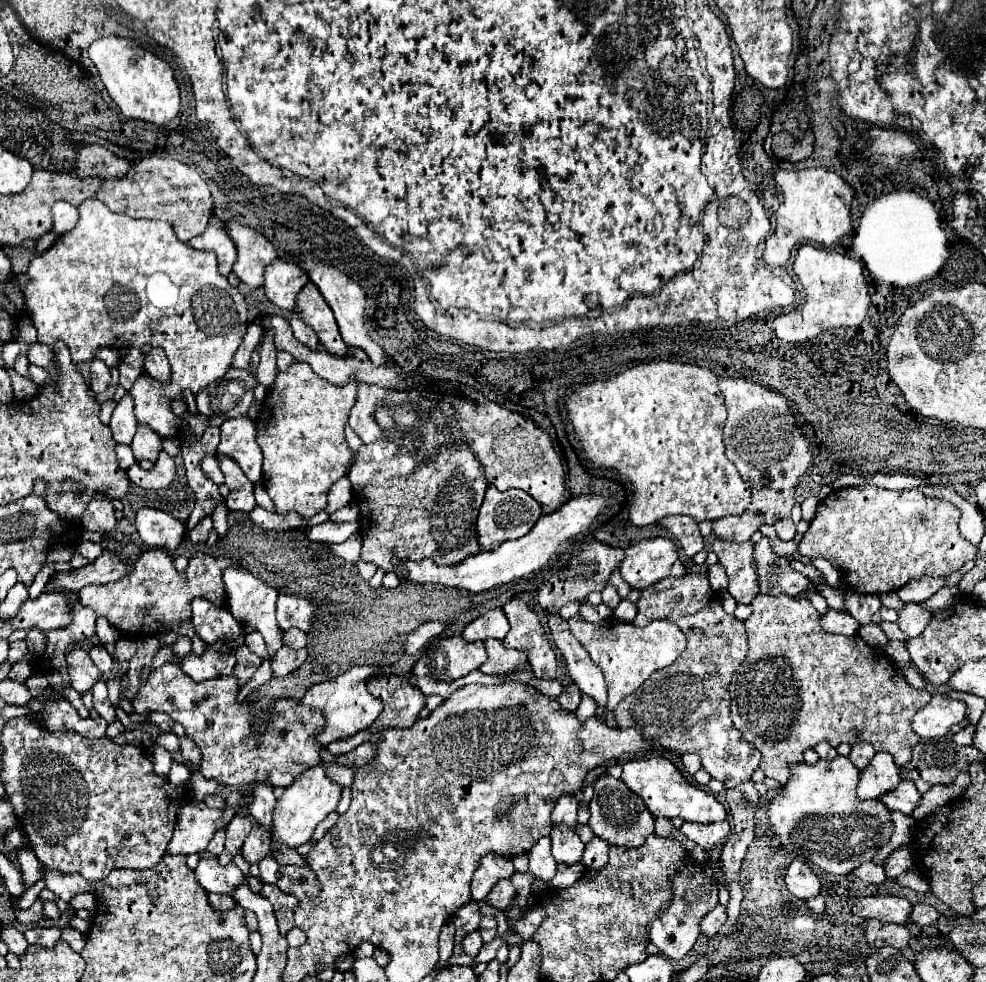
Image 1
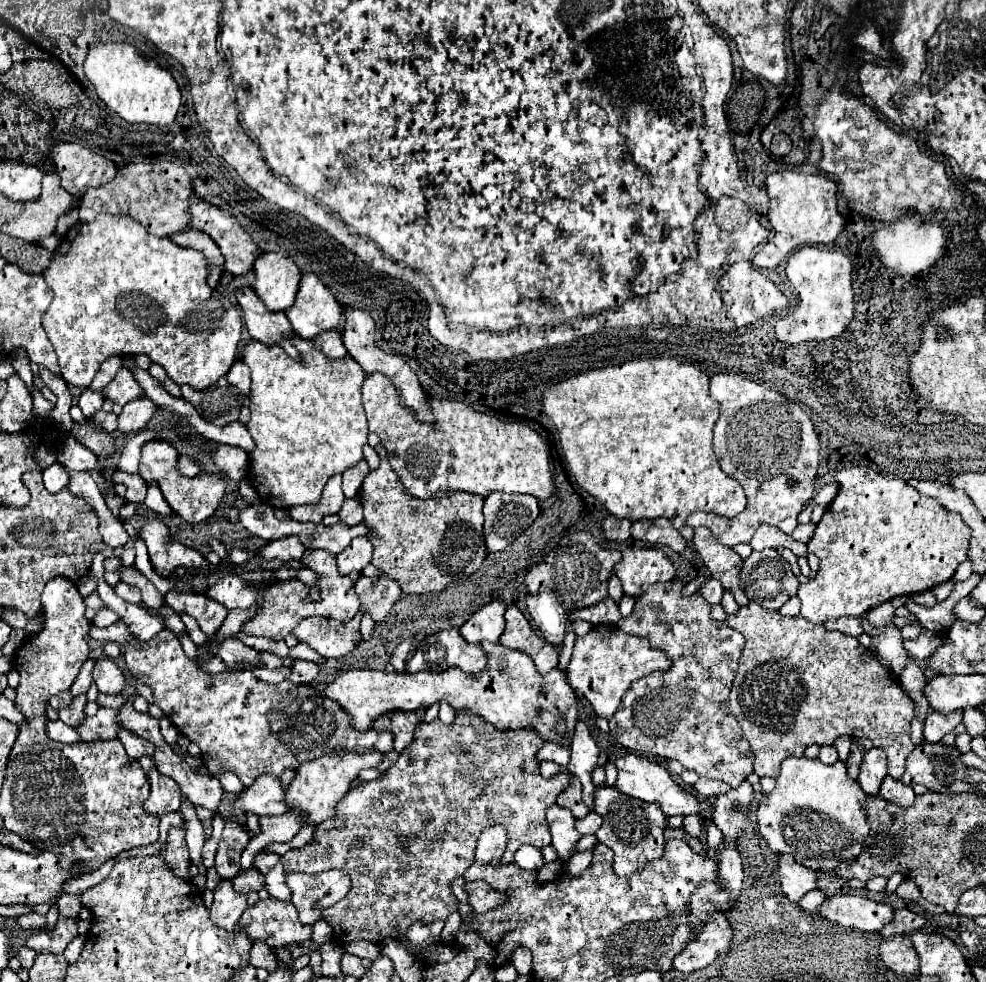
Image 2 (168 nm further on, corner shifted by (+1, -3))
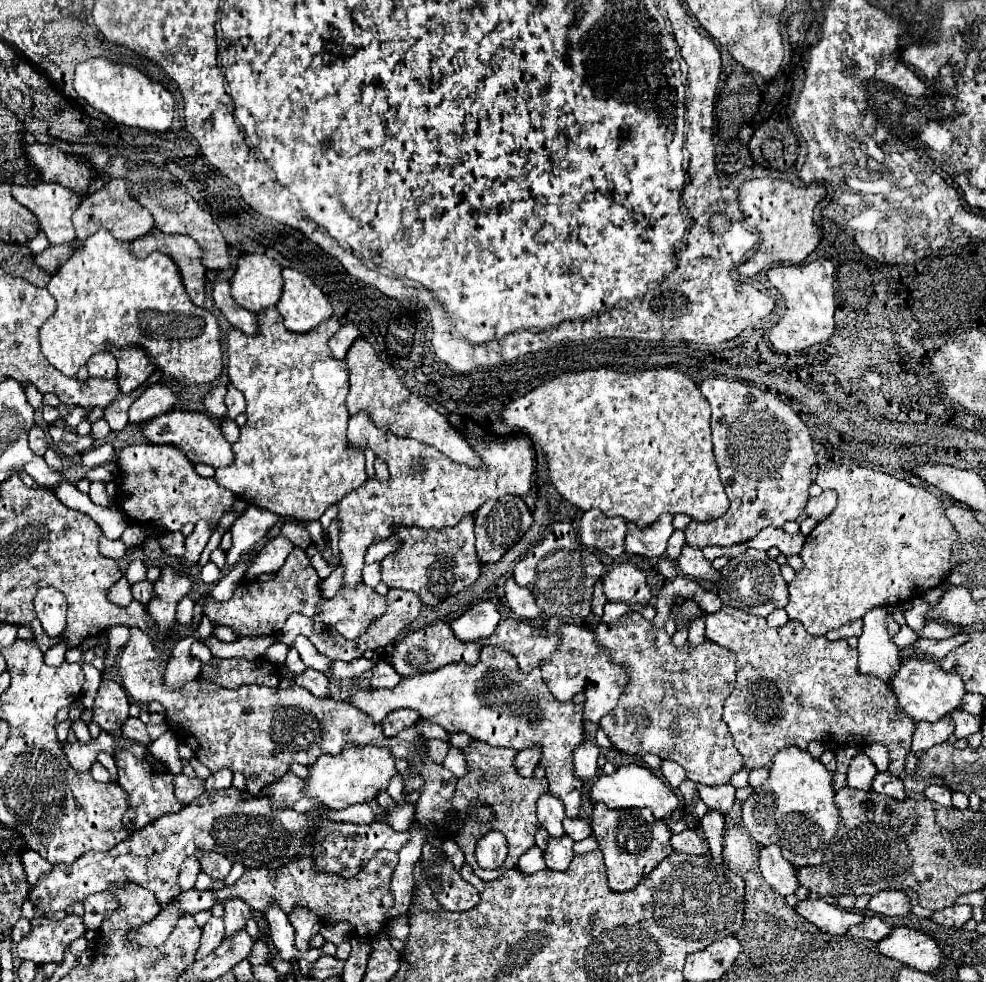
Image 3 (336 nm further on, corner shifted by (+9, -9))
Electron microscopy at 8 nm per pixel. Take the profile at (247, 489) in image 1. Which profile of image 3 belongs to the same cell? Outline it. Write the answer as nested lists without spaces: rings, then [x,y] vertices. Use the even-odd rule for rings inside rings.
[[[169,411],[165,415],[153,417],[147,423],[141,423],[141,433],[157,445],[163,443],[171,443],[177,447],[183,447],[185,455],[189,457],[191,463],[205,463],[211,467],[223,467],[229,465],[233,461],[233,453],[231,453],[231,445],[225,441],[221,427],[217,421],[213,421],[207,413],[197,413],[197,411]],[[187,435],[191,435],[187,439]]]

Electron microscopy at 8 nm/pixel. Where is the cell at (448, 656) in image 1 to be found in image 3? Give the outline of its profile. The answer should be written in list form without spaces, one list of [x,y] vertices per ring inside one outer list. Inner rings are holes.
[[[437,621],[433,625],[427,625],[423,629],[417,629],[413,633],[407,633],[393,649],[393,655],[391,655],[391,665],[395,667],[395,671],[401,675],[401,677],[413,677],[417,673],[427,673],[427,671],[435,671],[443,665],[449,665],[449,663],[467,663],[467,665],[475,665],[477,659],[479,659],[479,651],[481,647],[477,643],[471,643],[471,641],[461,641],[453,635],[449,623],[443,623],[443,621]]]

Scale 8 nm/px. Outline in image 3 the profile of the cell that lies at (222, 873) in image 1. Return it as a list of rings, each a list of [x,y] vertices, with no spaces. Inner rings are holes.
[[[211,917],[203,929],[203,937],[201,937],[201,945],[195,953],[195,959],[203,959],[205,955],[209,955],[211,951],[215,951],[221,941],[223,941],[225,929],[223,929],[223,919],[221,917]]]

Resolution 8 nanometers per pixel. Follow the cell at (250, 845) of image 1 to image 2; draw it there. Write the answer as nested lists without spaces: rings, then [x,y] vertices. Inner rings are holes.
[[[255,867],[249,869],[241,869],[235,877],[233,877],[233,887],[241,889],[243,893],[249,891],[259,891],[259,887],[263,887],[265,877],[261,877],[261,871],[257,871]]]

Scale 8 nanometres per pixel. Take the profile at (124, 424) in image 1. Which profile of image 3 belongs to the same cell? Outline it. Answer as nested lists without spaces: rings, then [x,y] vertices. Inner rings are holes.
[[[155,383],[143,391],[143,395],[129,409],[129,423],[145,423],[157,415],[171,411],[179,403],[179,393],[167,383]]]

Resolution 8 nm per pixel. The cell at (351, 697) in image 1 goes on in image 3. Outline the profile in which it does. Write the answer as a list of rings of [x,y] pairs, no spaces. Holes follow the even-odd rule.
[[[483,647],[481,649],[481,657],[477,665],[465,665],[465,663],[457,663],[457,665],[445,665],[433,673],[421,673],[415,677],[403,677],[401,683],[393,689],[369,689],[369,691],[357,691],[355,695],[351,695],[351,705],[355,705],[357,709],[365,711],[371,719],[383,721],[385,715],[389,715],[395,709],[413,709],[421,715],[421,719],[431,721],[441,725],[447,733],[467,733],[473,739],[479,739],[491,747],[509,747],[515,751],[523,751],[527,747],[541,747],[541,759],[539,765],[545,769],[545,777],[549,781],[549,791],[553,795],[557,795],[563,805],[565,805],[565,813],[567,817],[577,817],[579,813],[579,805],[581,805],[581,791],[583,791],[583,783],[581,779],[575,781],[575,769],[573,769],[573,751],[585,741],[585,729],[583,729],[583,703],[585,703],[585,695],[579,693],[575,695],[571,701],[557,701],[551,691],[547,689],[547,685],[541,679],[541,671],[533,669],[531,673],[521,673],[517,659],[501,649],[501,647]],[[523,697],[525,699],[519,699]],[[523,703],[529,703],[533,707],[523,709]]]

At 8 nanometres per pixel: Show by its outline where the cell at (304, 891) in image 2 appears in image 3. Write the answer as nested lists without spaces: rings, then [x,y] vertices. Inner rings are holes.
[[[295,907],[293,913],[289,915],[289,921],[295,927],[295,949],[299,951],[309,951],[309,943],[311,937],[319,933],[321,929],[321,921],[317,919],[317,915],[313,915],[313,911],[309,911],[307,907]]]

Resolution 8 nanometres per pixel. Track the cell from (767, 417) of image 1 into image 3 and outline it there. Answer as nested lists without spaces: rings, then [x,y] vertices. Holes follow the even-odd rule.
[[[731,379],[701,381],[699,389],[711,403],[711,411],[713,411],[711,413],[713,447],[715,447],[715,459],[719,465],[721,481],[729,497],[729,511],[723,517],[713,521],[693,521],[689,529],[685,531],[687,545],[697,549],[703,549],[707,545],[731,547],[731,545],[753,539],[761,529],[769,525],[783,527],[785,521],[797,521],[797,517],[801,515],[809,499],[809,487],[813,483],[811,467],[815,465],[815,459],[817,459],[809,427],[787,403],[783,403],[781,399],[777,399],[765,389],[751,387],[747,383],[731,381]]]

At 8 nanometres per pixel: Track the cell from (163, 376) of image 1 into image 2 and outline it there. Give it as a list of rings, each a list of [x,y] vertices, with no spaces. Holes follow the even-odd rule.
[[[221,377],[215,385],[195,391],[189,385],[181,387],[181,395],[191,401],[197,409],[197,413],[213,423],[213,425],[227,425],[239,419],[239,409],[243,405],[243,393],[237,391],[225,377]]]

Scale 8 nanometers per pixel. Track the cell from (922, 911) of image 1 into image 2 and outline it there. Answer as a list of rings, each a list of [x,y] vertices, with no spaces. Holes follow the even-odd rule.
[[[899,909],[897,911],[897,917],[887,925],[887,929],[881,931],[883,937],[891,937],[891,935],[897,935],[897,933],[917,933],[921,927],[925,925],[925,917],[909,911],[909,909]]]

